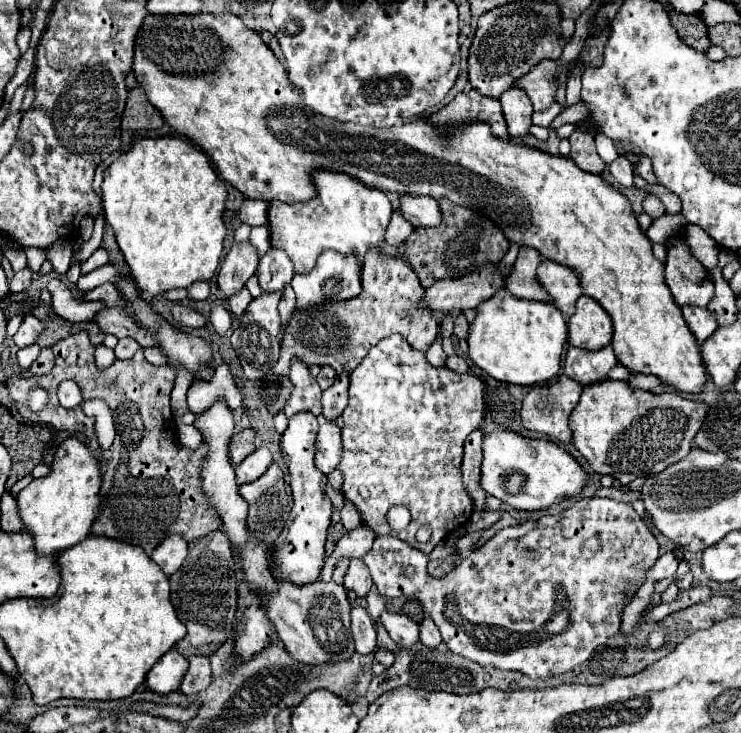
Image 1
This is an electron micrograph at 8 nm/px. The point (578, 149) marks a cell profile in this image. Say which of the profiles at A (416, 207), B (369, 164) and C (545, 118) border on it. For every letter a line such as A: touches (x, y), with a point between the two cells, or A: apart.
A: apart
B: touches (582, 168)
C: apart

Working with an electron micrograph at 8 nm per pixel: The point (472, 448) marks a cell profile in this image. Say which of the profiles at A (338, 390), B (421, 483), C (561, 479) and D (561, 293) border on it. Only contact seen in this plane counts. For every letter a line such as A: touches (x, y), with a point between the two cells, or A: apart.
A: apart
B: touches (462, 472)
C: touches (480, 466)
D: apart

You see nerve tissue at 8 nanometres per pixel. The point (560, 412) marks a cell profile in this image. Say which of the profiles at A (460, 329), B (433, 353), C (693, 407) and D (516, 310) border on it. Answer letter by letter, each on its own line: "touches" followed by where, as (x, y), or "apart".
A: apart
B: apart
C: touches (571, 413)
D: touches (538, 384)

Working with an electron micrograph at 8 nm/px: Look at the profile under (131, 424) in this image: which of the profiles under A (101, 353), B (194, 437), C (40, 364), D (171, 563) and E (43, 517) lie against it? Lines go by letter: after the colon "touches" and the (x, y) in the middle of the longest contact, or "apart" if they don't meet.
A: touches (96, 364)
B: touches (181, 446)
C: touches (52, 366)
D: touches (166, 538)
E: touches (100, 484)

